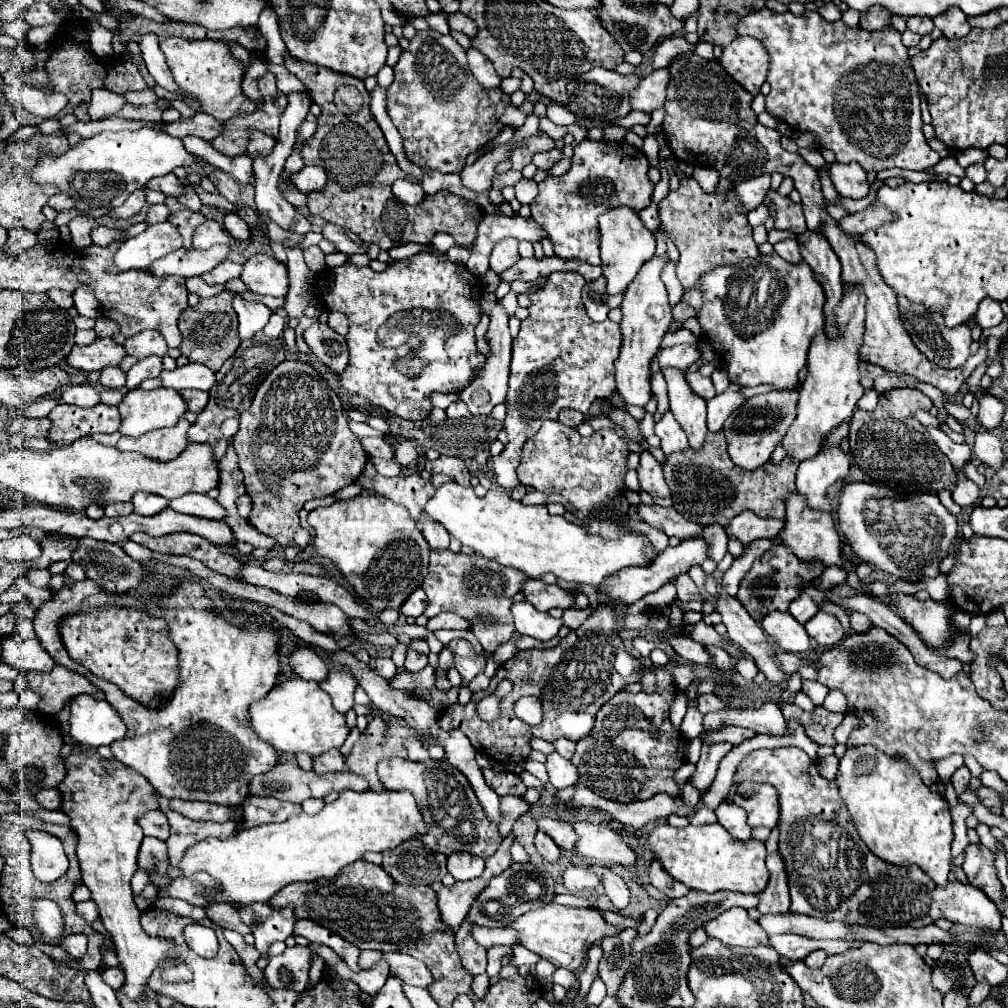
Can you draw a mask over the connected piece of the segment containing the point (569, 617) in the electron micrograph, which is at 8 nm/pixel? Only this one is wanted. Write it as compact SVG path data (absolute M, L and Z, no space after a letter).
M569 608L569 610L565 610L563 612L563 622L565 622L565 626L569 626L569 628L579 628L587 618L589 618L589 614L591 614L591 610L589 608L585 608L585 610L573 610L573 608Z

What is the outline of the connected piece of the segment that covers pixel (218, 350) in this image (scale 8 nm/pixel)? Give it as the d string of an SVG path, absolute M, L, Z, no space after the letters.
M221 292L213 298L201 298L195 308L185 308L179 318L179 330L183 334L183 342L179 346L181 354L189 358L189 362L199 362L211 368L213 372L219 372L223 362L235 354L241 340L237 336L237 316L231 308L233 292Z

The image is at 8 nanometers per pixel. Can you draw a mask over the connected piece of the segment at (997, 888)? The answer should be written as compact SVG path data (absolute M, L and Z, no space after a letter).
M969 844L965 850L965 862L963 870L967 874L967 880L981 888L991 902L1003 912L1005 906L1005 894L1003 894L1003 884L997 878L997 870L993 866L993 854L981 846L981 844Z

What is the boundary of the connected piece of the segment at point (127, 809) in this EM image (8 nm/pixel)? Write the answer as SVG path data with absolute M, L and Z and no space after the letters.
M85 746L73 750L67 758L67 776L59 784L63 796L61 810L71 816L71 826L79 836L77 858L83 874L83 884L91 890L91 898L99 906L101 922L111 934L117 958L125 972L125 984L117 994L131 1000L147 996L147 980L151 972L171 956L175 942L167 938L151 938L143 932L131 892L131 876L137 870L137 852L143 840L143 830L137 818L157 806L153 786L135 770L119 760L105 760L99 754L87 754Z

